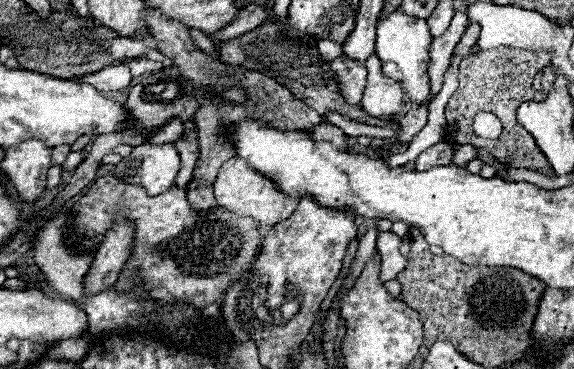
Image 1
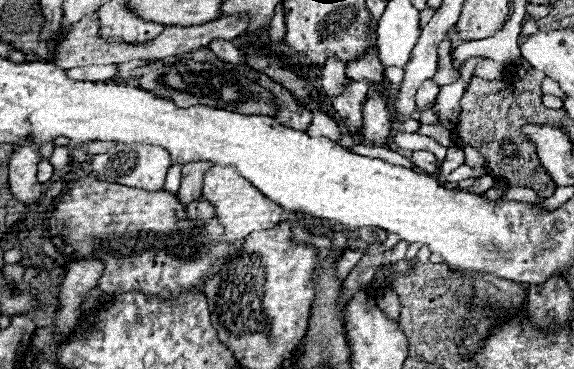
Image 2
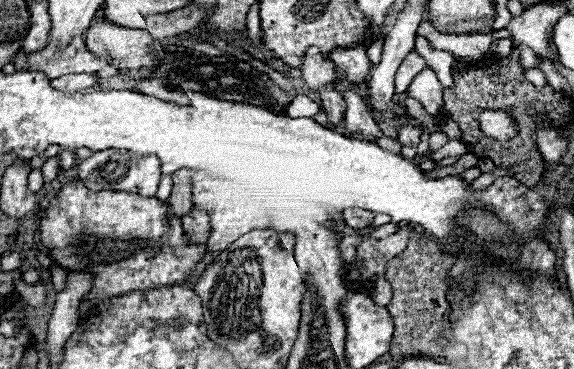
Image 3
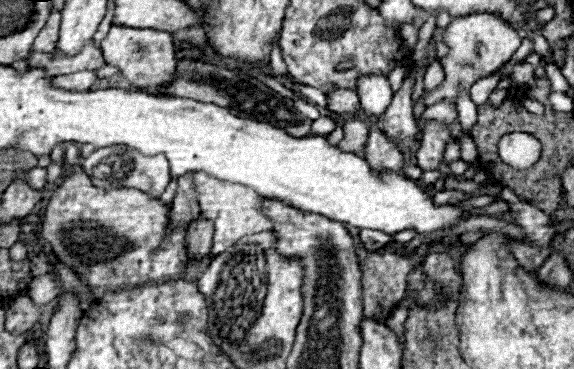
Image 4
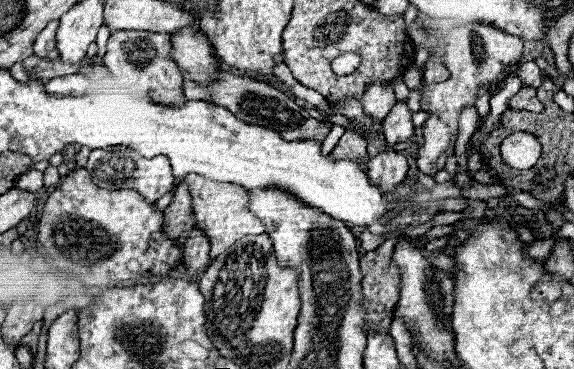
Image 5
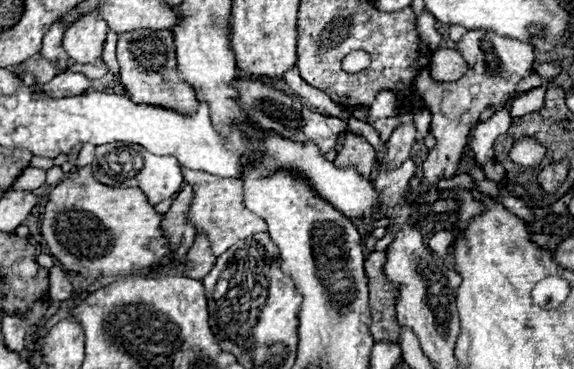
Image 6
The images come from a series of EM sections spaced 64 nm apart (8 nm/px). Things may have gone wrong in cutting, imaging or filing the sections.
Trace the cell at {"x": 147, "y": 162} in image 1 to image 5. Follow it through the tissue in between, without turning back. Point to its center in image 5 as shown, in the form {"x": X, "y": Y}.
{"x": 117, "y": 167}

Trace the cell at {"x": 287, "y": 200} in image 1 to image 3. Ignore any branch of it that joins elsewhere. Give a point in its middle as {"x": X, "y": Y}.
{"x": 234, "y": 212}

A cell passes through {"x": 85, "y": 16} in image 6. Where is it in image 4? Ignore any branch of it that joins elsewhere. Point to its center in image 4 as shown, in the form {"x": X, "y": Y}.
{"x": 86, "y": 4}

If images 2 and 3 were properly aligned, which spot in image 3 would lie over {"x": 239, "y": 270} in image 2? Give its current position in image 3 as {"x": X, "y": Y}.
{"x": 235, "y": 271}

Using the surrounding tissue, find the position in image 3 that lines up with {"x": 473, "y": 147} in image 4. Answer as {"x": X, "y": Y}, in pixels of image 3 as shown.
{"x": 455, "y": 124}

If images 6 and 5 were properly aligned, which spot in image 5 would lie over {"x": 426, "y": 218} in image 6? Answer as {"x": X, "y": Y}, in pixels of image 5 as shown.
{"x": 420, "y": 219}

